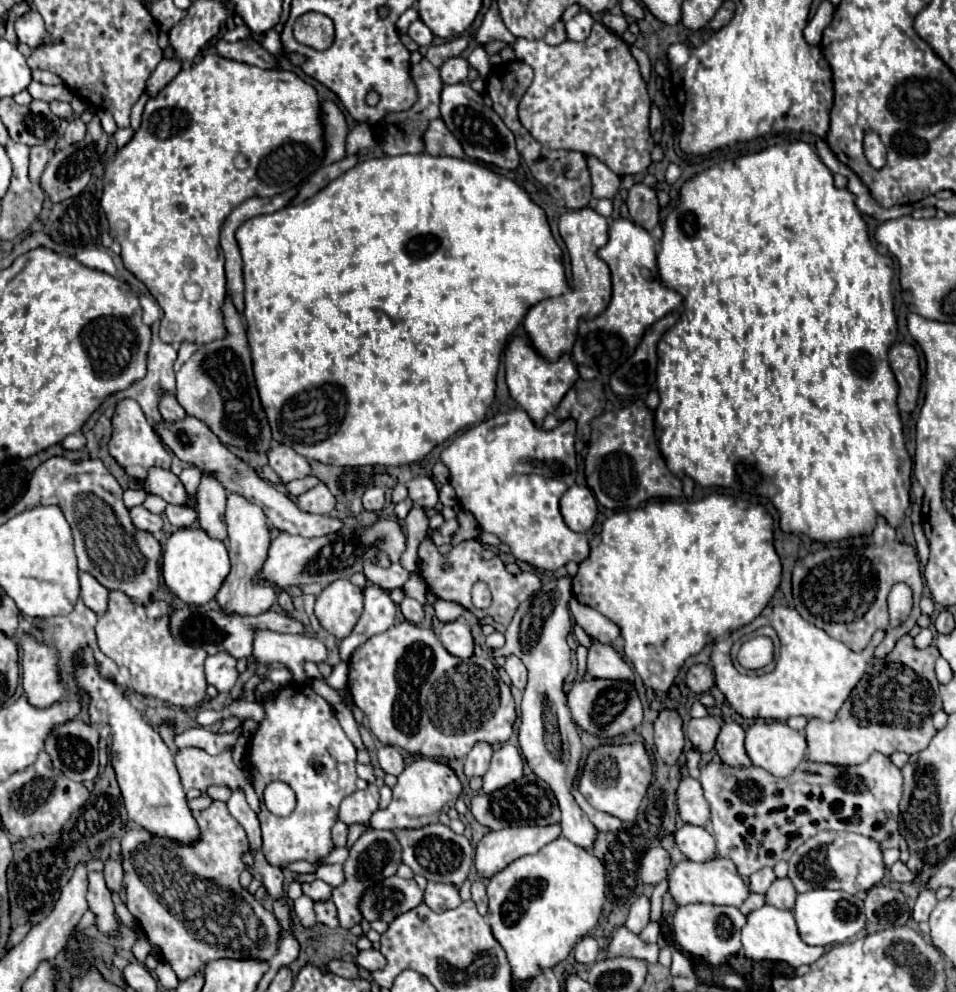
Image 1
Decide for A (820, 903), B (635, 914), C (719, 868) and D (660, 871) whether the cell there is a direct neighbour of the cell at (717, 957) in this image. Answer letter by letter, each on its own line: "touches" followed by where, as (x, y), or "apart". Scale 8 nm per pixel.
A: apart
B: apart
C: touches (709, 903)
D: apart

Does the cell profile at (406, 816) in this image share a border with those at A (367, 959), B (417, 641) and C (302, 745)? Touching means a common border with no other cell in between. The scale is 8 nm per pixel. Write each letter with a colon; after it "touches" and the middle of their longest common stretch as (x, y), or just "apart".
A: apart
B: touches (430, 757)
C: apart

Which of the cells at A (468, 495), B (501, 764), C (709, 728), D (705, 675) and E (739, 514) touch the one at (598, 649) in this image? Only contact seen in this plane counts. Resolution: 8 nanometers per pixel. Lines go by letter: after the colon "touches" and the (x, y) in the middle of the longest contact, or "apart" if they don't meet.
A: apart
B: apart
C: apart
D: apart
E: touches (633, 669)

